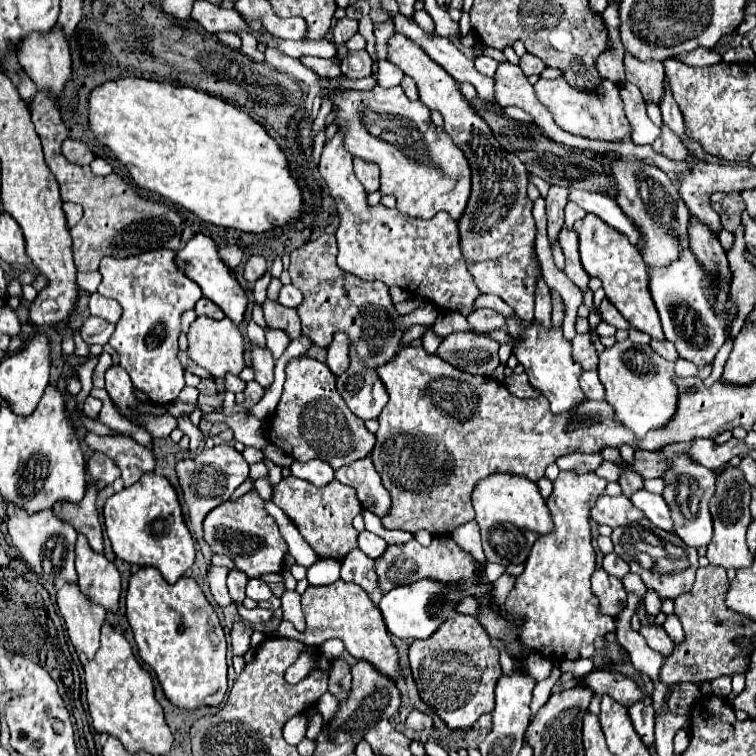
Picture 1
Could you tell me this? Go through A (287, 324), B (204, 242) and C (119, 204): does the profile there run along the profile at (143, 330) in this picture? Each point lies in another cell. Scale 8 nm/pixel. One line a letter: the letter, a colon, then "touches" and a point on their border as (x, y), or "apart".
A: apart
B: touches (186, 275)
C: touches (134, 254)

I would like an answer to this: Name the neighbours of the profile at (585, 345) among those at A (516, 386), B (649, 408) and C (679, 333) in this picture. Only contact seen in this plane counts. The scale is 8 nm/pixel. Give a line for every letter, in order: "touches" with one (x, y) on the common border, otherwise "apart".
A: apart
B: touches (597, 360)
C: apart

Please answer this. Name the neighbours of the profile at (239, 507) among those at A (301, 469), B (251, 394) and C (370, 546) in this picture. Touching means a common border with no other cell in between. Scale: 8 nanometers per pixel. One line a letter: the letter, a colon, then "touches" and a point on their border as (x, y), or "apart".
A: apart
B: apart
C: apart

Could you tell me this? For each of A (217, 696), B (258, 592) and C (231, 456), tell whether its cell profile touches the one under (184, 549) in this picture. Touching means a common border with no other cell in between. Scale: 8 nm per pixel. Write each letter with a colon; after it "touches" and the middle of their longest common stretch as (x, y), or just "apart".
A: touches (162, 575)
B: apart
C: touches (191, 534)

